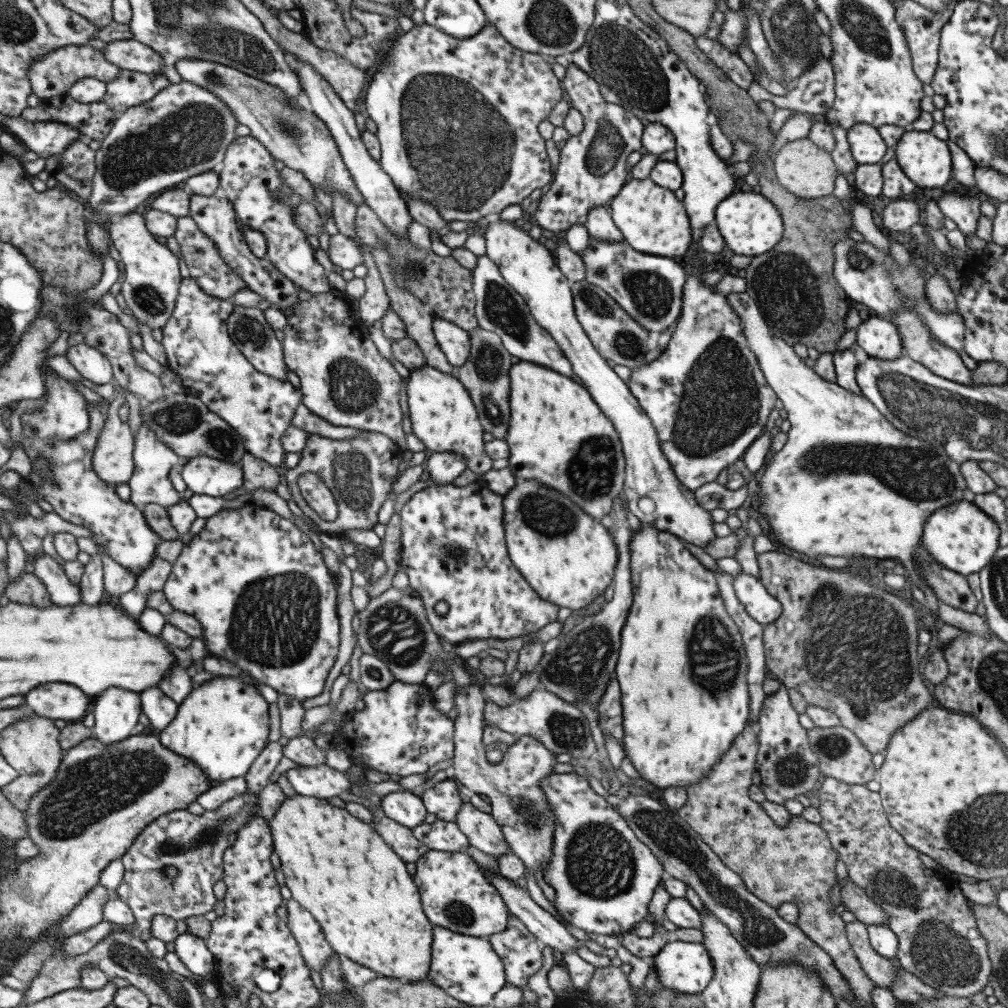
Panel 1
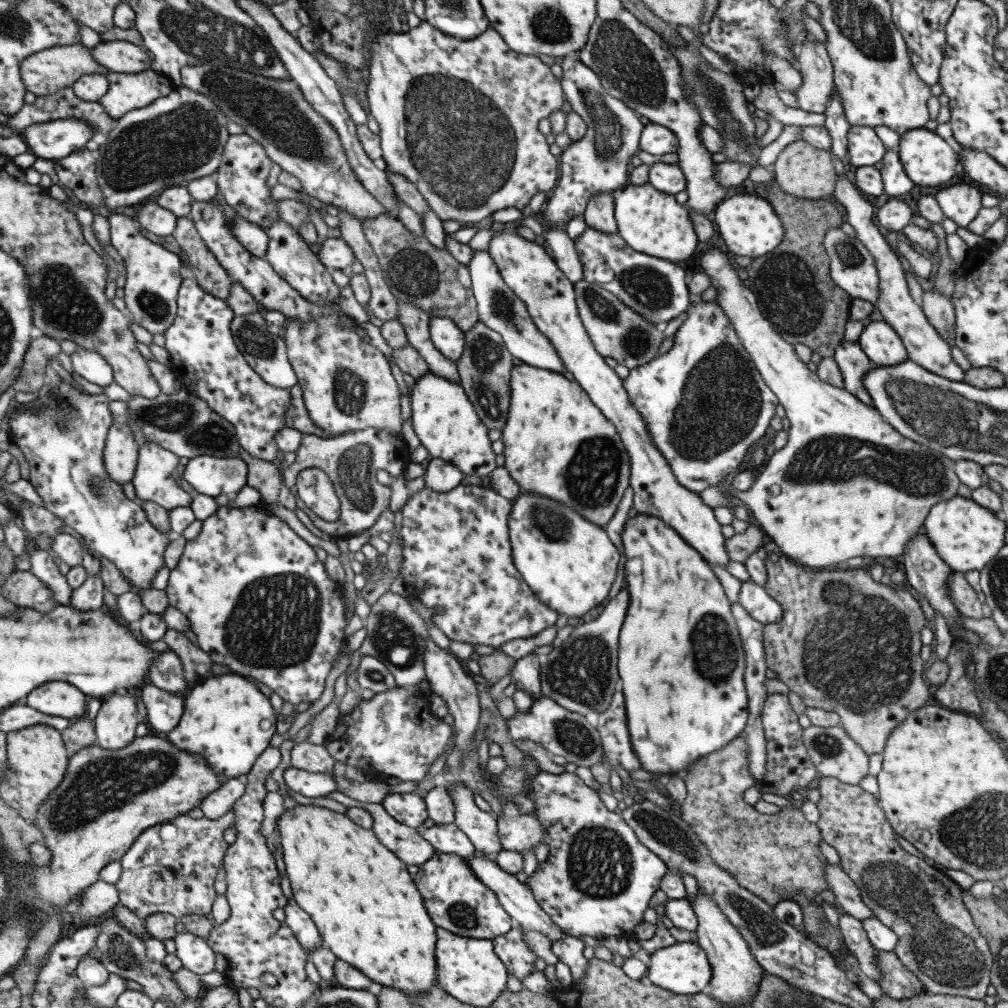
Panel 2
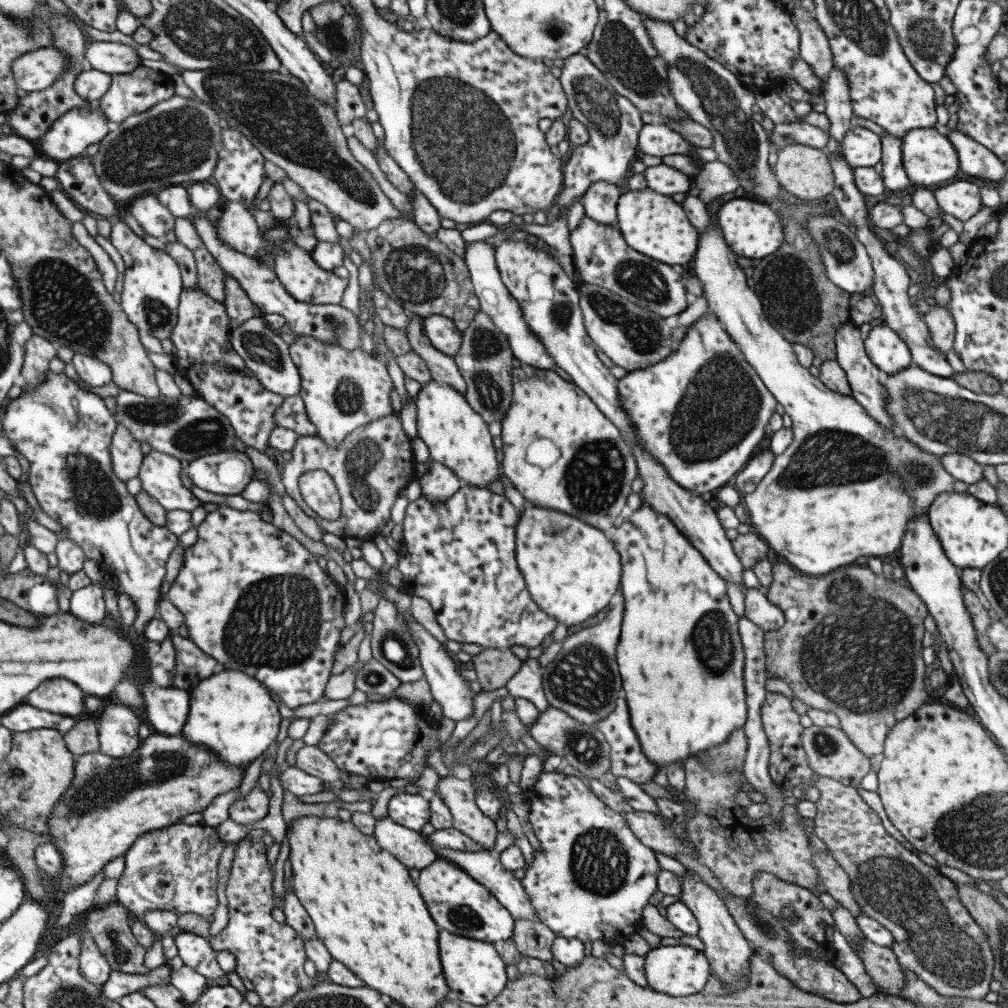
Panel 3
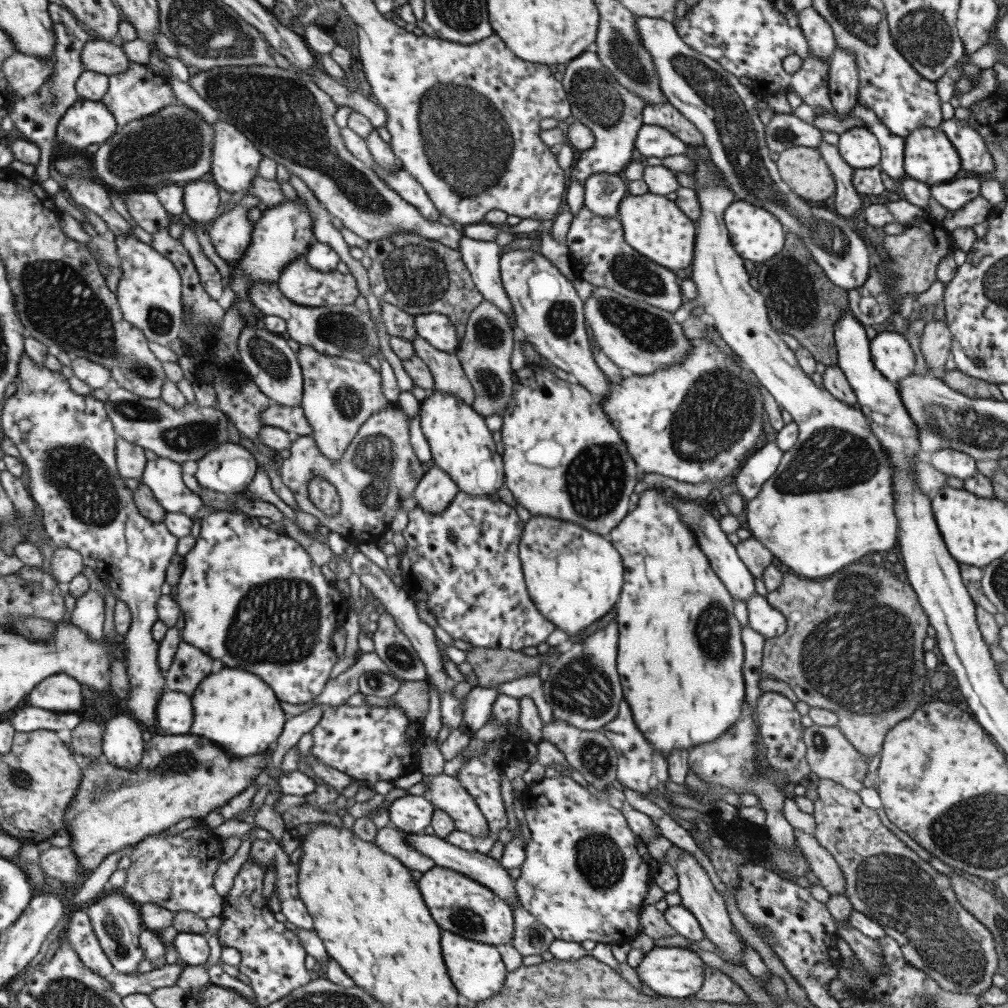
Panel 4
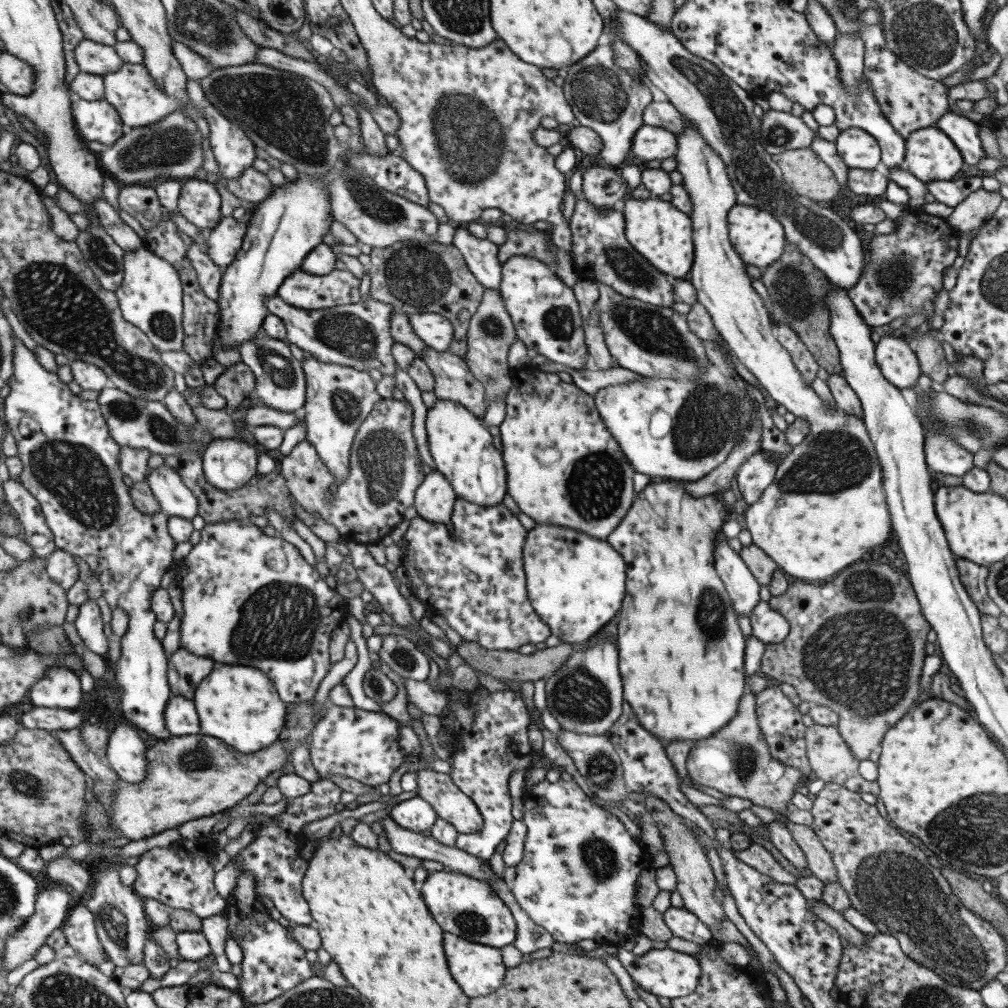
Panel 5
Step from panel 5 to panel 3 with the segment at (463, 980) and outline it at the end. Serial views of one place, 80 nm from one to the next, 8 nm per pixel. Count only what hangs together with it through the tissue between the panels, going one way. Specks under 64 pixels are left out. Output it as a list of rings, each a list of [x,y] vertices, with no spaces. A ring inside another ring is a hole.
[[[438,929],[438,955],[442,975],[449,987],[448,998],[482,1007],[496,998],[506,985],[505,964],[493,949],[492,943],[463,938]]]

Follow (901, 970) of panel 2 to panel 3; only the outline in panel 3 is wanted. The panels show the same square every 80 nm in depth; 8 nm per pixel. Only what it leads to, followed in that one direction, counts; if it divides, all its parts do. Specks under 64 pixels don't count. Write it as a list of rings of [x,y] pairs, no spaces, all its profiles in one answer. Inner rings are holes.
[[[863,939],[854,948],[854,953],[861,959],[863,968],[875,984],[877,992],[898,996],[904,985],[904,976],[891,948]]]

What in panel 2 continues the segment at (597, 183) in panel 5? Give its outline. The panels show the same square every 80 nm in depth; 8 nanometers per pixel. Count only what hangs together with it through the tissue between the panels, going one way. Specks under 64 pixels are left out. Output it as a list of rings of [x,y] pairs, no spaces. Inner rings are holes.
[[[602,192],[593,195],[588,200],[582,217],[586,226],[593,227],[605,234],[615,234],[617,232],[616,222],[613,216],[615,194]]]

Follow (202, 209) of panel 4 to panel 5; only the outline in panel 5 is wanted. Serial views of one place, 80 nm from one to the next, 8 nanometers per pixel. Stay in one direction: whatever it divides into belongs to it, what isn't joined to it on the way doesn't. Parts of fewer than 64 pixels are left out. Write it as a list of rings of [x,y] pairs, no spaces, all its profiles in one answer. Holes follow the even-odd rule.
[[[202,176],[185,180],[179,191],[176,209],[193,226],[207,233],[219,221],[219,194]]]

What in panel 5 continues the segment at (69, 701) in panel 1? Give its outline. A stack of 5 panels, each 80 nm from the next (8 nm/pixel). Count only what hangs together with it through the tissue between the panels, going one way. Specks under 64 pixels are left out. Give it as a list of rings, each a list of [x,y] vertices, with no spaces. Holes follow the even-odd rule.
[[[49,668],[29,690],[29,702],[33,707],[75,709],[81,700],[78,674],[67,668]]]

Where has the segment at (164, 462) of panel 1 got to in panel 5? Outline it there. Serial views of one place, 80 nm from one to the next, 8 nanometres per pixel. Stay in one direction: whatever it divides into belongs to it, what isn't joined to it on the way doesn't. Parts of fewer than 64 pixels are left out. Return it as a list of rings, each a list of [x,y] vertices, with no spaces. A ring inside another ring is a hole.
[[[163,463],[153,469],[147,475],[147,484],[160,511],[166,516],[178,516],[190,521],[197,514],[197,499],[170,466]]]

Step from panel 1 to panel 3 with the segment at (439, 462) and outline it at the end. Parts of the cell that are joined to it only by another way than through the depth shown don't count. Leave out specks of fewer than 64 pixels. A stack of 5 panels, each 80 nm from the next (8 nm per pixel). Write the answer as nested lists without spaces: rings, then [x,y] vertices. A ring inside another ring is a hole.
[[[432,461],[427,472],[418,479],[420,494],[429,502],[443,502],[457,492],[462,481],[444,464]]]

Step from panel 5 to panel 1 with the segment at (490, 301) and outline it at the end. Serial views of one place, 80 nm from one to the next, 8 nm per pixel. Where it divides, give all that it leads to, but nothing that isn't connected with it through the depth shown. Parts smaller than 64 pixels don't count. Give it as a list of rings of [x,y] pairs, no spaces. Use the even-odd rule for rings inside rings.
[[[479,327],[477,332],[468,336],[469,356],[461,366],[458,366],[457,380],[469,394],[469,399],[476,410],[477,420],[484,432],[491,433],[494,439],[504,440],[510,417],[508,370],[512,365],[511,355],[503,348],[499,338],[487,330]]]

